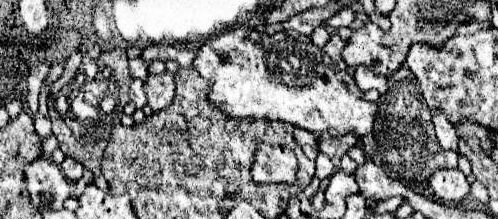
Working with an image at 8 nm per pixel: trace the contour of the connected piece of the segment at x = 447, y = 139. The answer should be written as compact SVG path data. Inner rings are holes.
M435 111L431 116L439 144L444 149L457 151L459 138L454 126L447 120L441 111Z

